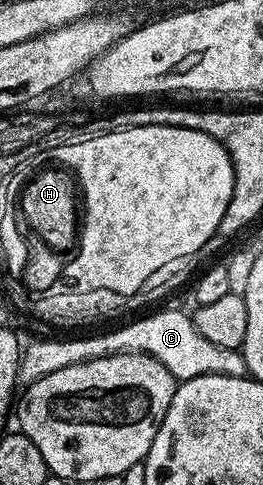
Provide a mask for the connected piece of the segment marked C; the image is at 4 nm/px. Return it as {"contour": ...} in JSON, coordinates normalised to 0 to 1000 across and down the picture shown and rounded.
{"contour":[[[601,641],[589,649],[555,649],[513,666],[479,666],[437,682],[403,682],[392,691],[342,691],[331,699],[144,699],[133,707],[95,709],[68,742],[68,779],[87,792],[133,790],[152,777],[183,769],[213,769],[213,761],[243,761],[259,753],[289,753],[304,744],[335,744],[399,732],[452,732],[464,724],[532,724],[548,732],[578,734],[639,769],[662,773],[665,784],[726,781],[764,773],[878,773],[913,777],[935,773],[935,746],[916,722],[886,724],[852,720],[837,711],[806,711],[783,695],[760,695],[760,687],[738,670],[734,656],[692,641]]]}

